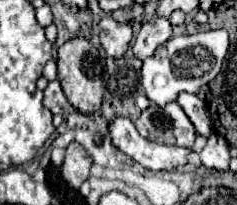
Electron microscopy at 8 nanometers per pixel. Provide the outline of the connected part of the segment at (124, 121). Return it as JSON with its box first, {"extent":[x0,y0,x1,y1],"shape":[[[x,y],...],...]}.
{"extent":[109,118,189,172],"shape":[[[115,118],[109,124],[109,136],[113,146],[125,152],[129,158],[145,166],[147,170],[161,172],[161,170],[175,170],[187,164],[189,148],[177,148],[167,144],[153,144],[139,136],[135,124],[129,118]]]}

